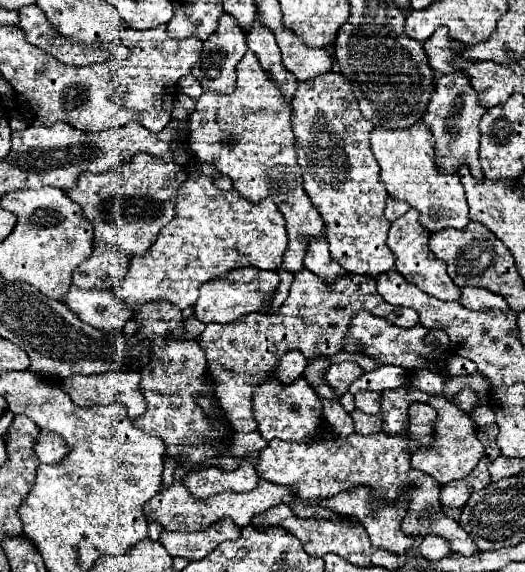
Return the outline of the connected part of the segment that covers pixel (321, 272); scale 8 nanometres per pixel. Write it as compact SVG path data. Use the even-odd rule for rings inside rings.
M322 236L322 238L308 238L308 248L306 248L306 256L304 256L304 266L306 266L310 272L326 278L326 282L330 282L330 284L336 282L336 280L340 278L340 274L346 272L338 262L334 262L334 260L330 258L328 242L326 242L324 236Z

